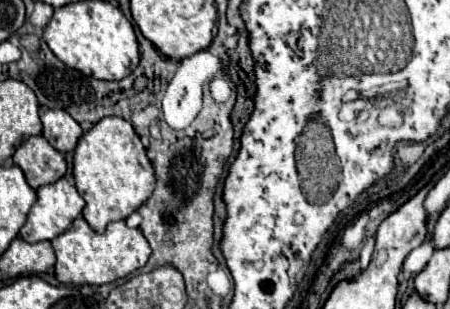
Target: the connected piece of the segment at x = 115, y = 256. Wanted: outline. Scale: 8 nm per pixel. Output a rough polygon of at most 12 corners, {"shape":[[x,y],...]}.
{"shape":[[77,217],[51,241],[65,285],[103,285],[143,267],[141,229],[95,233]]}

